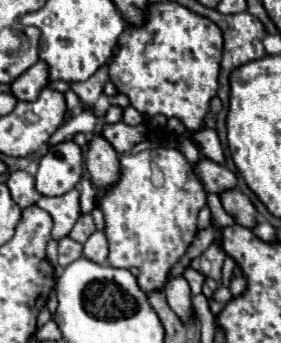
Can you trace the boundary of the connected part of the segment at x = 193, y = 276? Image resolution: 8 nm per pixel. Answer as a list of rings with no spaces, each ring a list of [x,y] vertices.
[[[188,267],[188,269],[184,271],[184,279],[190,283],[192,293],[194,293],[194,295],[198,295],[198,293],[202,291],[202,283],[204,283],[204,279],[206,279],[206,277],[204,277],[202,273],[198,273],[198,271],[194,271],[194,269],[190,269],[190,267]]]

